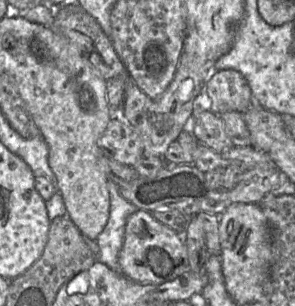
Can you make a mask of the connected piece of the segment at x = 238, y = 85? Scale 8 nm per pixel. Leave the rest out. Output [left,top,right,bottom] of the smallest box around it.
[206,69,254,115]

